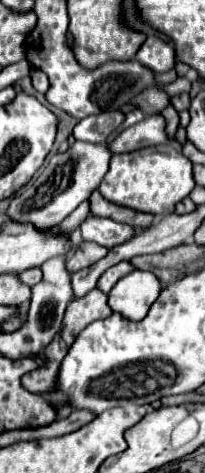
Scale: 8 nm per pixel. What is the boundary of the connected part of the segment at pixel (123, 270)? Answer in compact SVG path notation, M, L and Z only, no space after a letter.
M121 261L121 263L113 265L111 269L107 269L107 271L101 275L101 279L99 279L99 283L97 283L97 289L101 289L103 293L109 293L111 287L113 287L121 277L129 275L131 271L135 271L135 267L133 267L129 261Z

